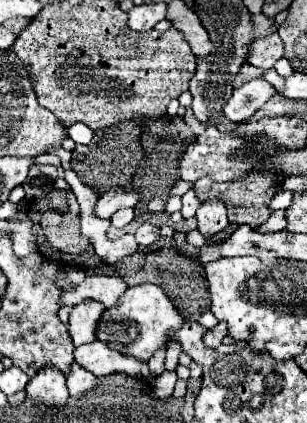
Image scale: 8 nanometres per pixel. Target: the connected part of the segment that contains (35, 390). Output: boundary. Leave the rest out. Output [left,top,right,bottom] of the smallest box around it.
[25,368,69,406]

